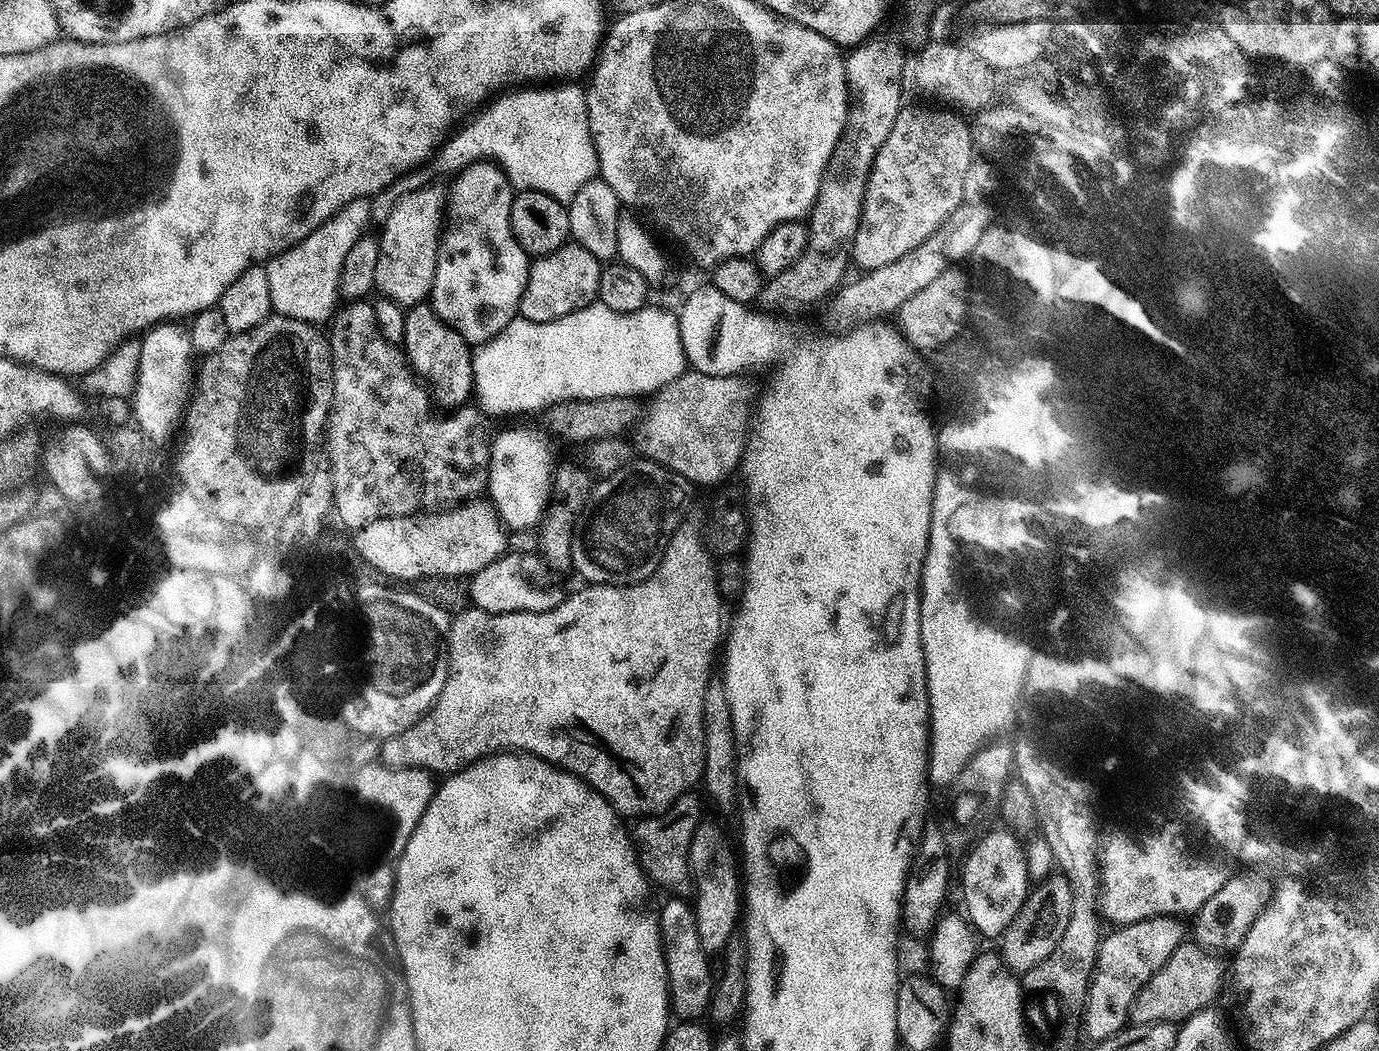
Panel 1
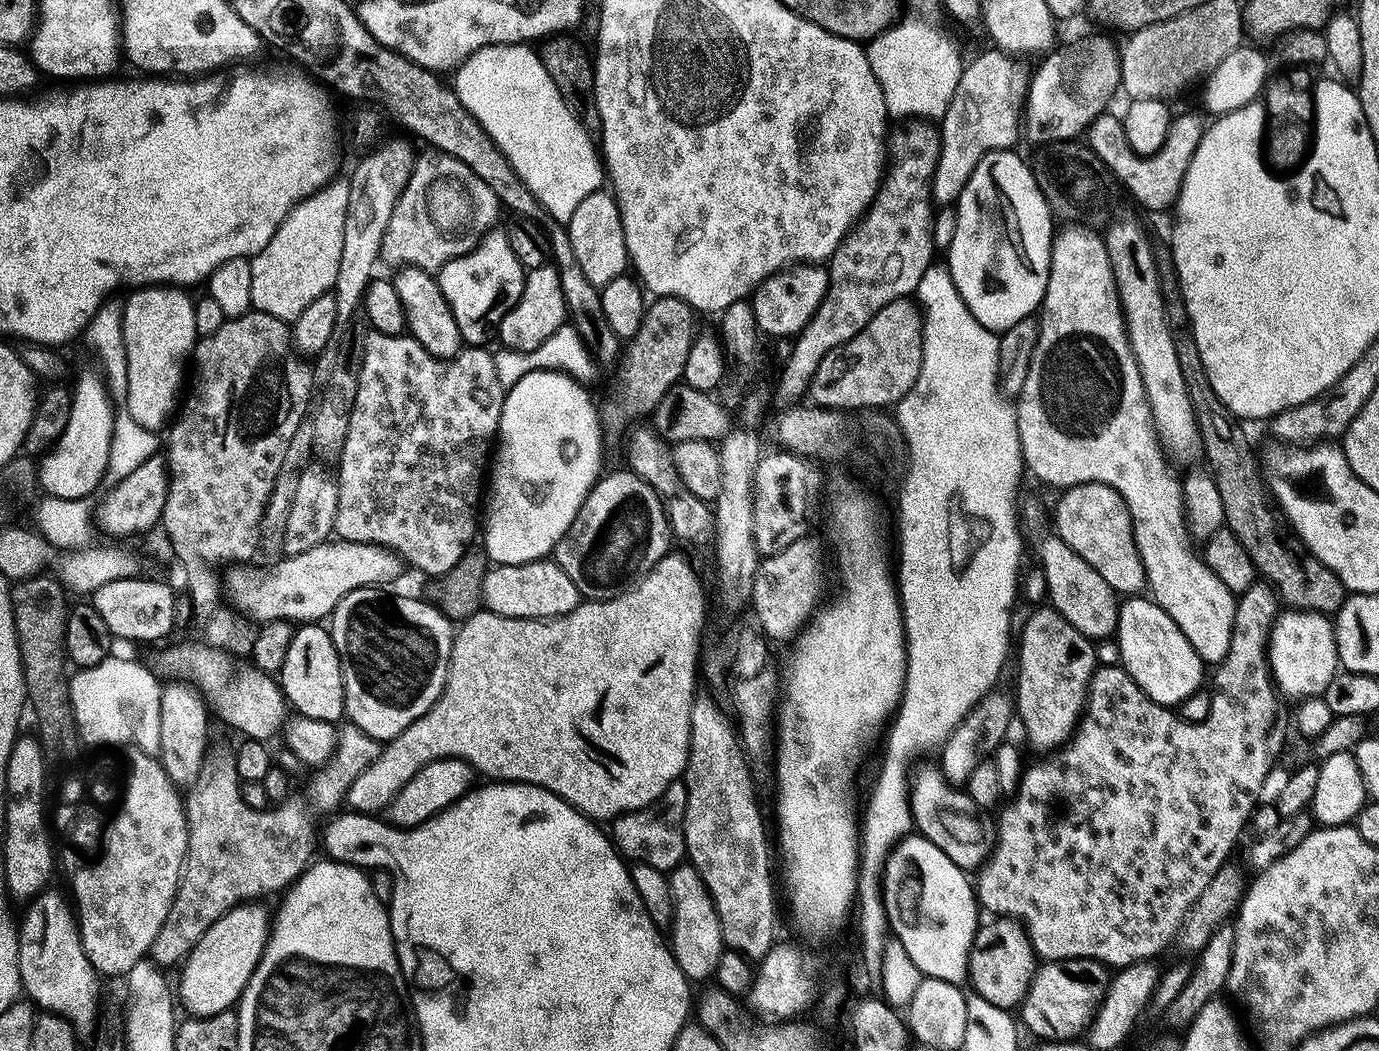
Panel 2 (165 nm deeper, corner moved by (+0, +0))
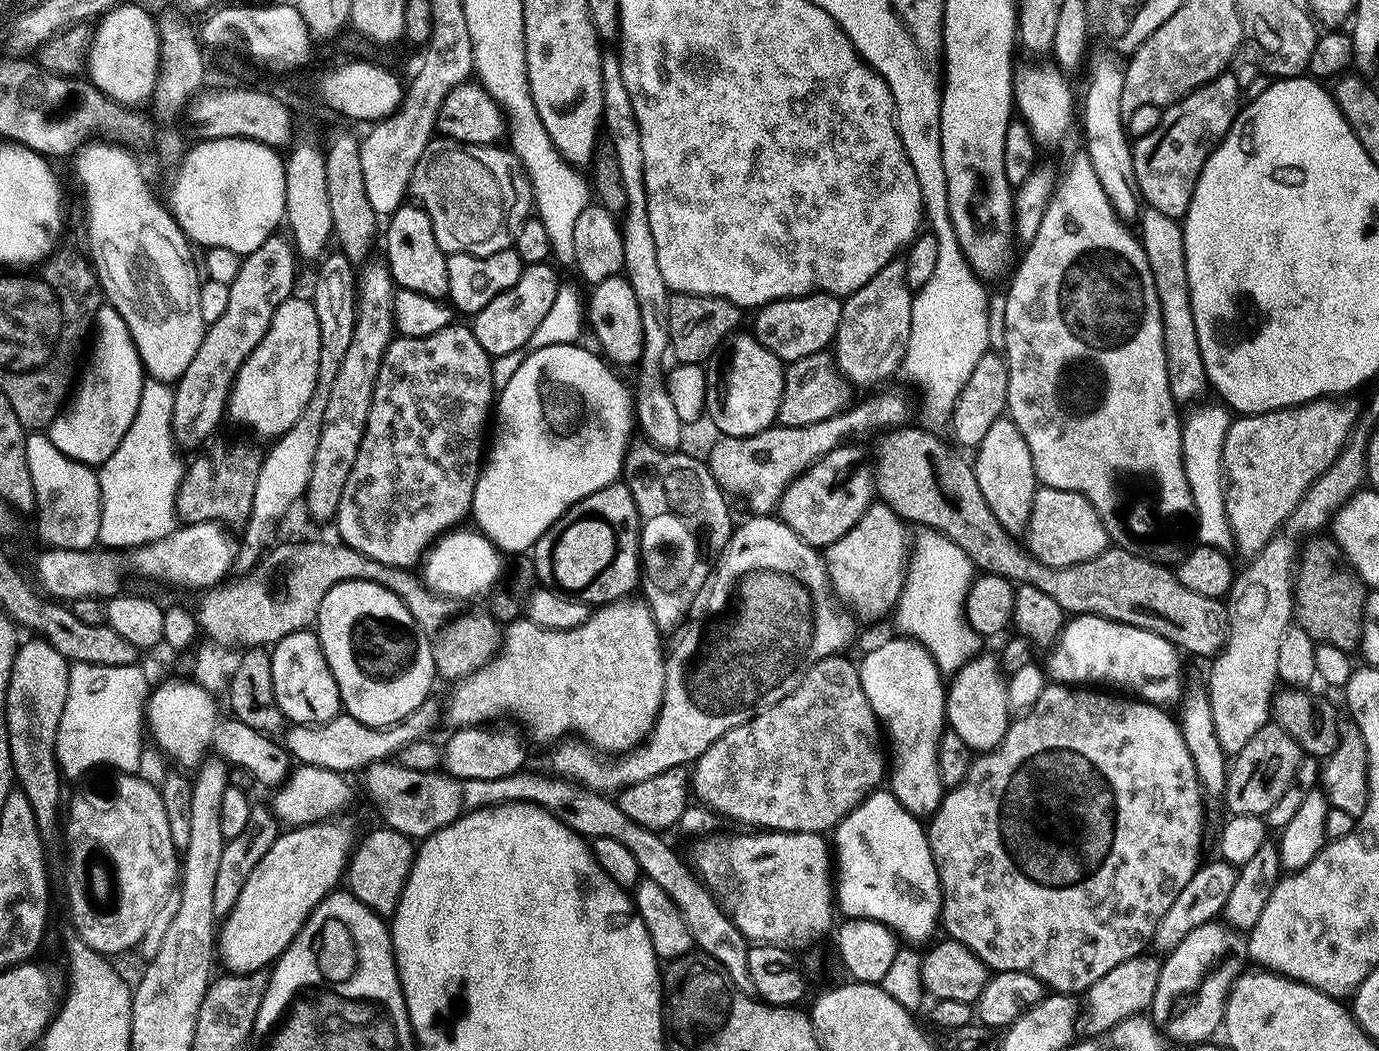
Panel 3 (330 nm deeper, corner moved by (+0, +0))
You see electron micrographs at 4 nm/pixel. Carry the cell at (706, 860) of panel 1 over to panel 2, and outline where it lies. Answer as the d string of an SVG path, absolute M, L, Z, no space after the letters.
M685 862L673 868L671 872L667 873L667 877L670 894L674 902L674 914L672 915L672 923L670 925L670 933L672 932L672 936L670 935L670 947L674 958L682 970L682 974L689 982L704 980L707 976L708 979L715 977L718 958L722 958L722 954L726 951L724 939L722 938L722 926L718 920L718 910L714 910L714 902L706 890L698 870L691 862Z

